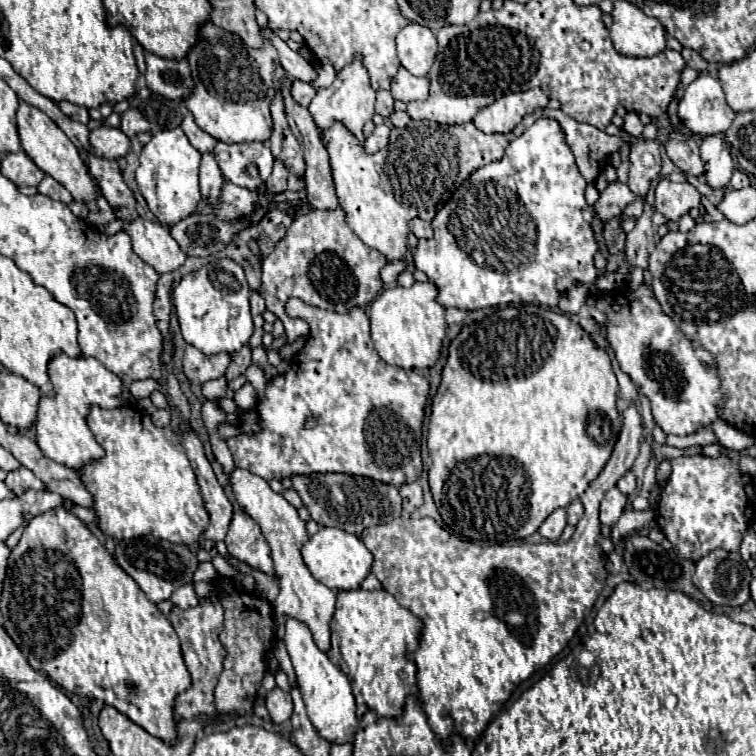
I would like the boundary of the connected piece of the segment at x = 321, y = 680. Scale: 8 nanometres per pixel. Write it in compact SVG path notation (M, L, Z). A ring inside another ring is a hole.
M288 616L286 618L286 634L284 634L284 642L296 672L296 682L298 688L302 692L306 710L308 710L308 718L312 720L312 724L318 728L318 734L322 738L326 738L328 742L348 742L352 740L352 734L358 728L358 720L356 720L356 702L350 690L350 680L346 678L346 674L342 674L338 670L338 666L334 666L328 656L316 646L310 628L300 622L298 618Z

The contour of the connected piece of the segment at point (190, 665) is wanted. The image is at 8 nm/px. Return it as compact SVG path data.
M210 602L210 604L200 604L194 608L178 608L174 606L168 614L168 620L172 622L178 638L180 638L180 646L182 646L182 656L186 662L186 668L192 676L192 686L188 690L184 690L182 694L176 696L174 700L174 710L180 718L192 720L196 718L200 712L204 714L212 714L212 694L214 694L214 686L218 682L218 674L222 672L222 662L226 656L226 648L220 642L220 632L224 626L224 610L220 602Z

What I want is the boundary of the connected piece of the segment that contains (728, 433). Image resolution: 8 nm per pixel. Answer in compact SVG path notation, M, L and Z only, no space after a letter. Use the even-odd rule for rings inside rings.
M726 420L714 422L712 430L714 430L714 434L718 436L718 440L720 440L722 446L728 446L728 448L732 448L732 450L736 450L736 452L746 450L746 448L750 448L750 446L754 444L754 440L752 440L748 434L736 430L736 428L730 426Z

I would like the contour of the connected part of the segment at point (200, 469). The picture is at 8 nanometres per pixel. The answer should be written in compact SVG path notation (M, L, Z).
M194 432L184 434L184 446L188 452L188 460L196 472L196 480L200 486L200 494L206 506L206 512L210 516L210 524L204 530L204 538L208 540L224 540L230 520L232 520L232 504L224 494L224 488L220 486L220 482L216 480L216 474L212 472L210 462L204 456L204 448L202 442L198 440L198 436Z

